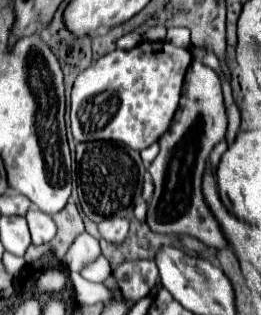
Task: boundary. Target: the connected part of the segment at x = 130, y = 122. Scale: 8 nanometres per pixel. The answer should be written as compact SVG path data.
M160 41L122 51L116 49L86 71L82 71L72 87L72 135L76 143L86 141L122 141L124 145L142 151L156 143L170 127L174 113L180 105L182 83L192 53L188 49L174 47L172 43Z

